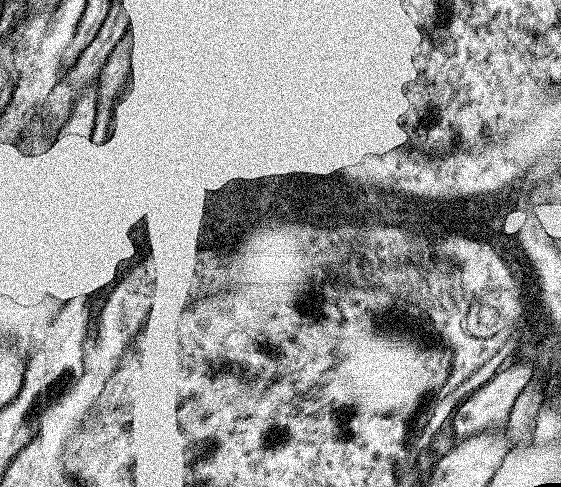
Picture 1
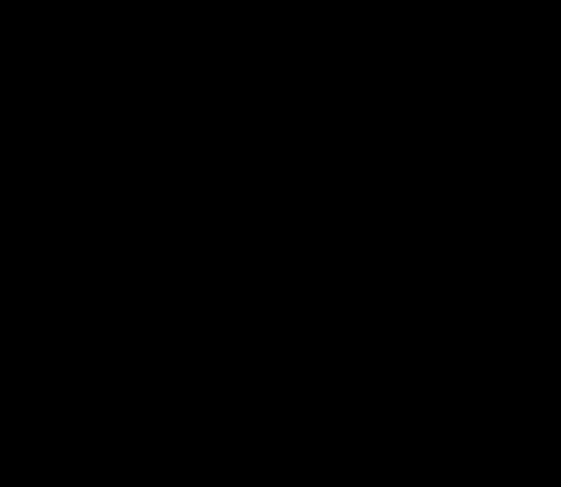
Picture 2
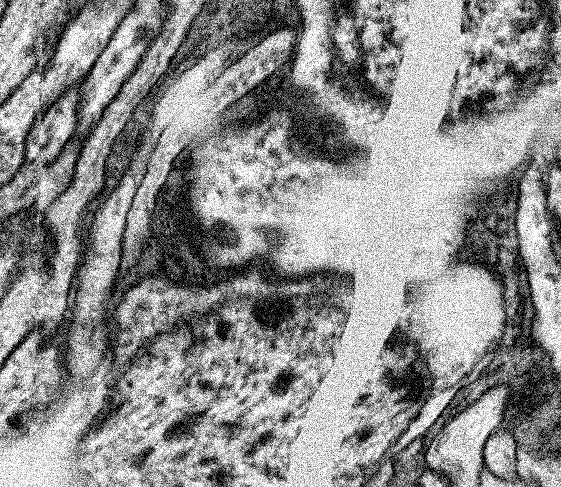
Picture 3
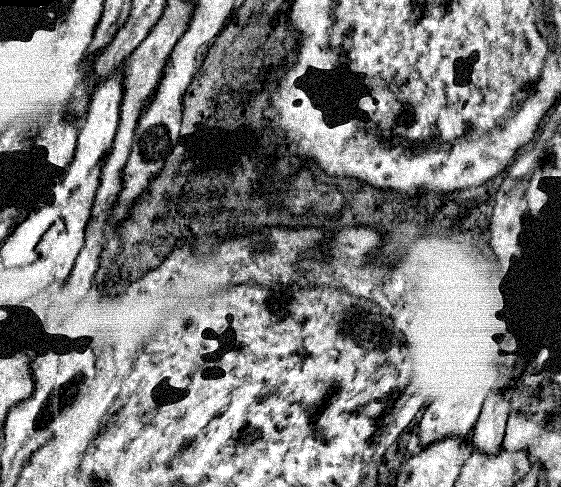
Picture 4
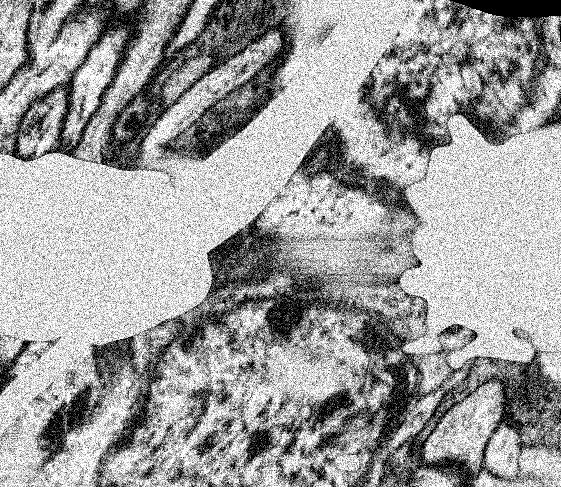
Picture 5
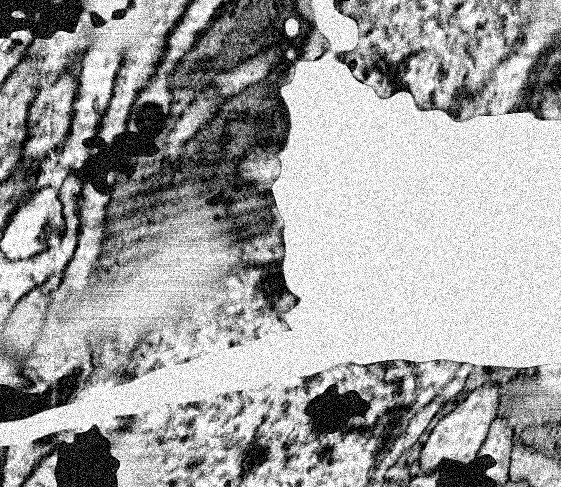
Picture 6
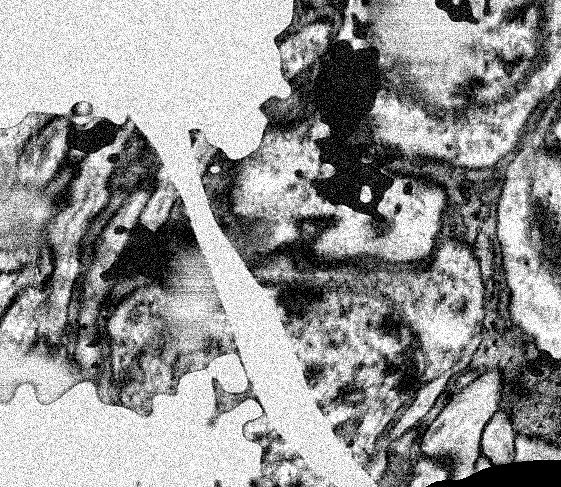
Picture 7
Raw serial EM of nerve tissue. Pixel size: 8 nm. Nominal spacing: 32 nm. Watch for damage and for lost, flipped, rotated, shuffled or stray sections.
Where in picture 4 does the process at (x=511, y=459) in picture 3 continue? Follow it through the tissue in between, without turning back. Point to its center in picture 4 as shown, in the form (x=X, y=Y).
(x=489, y=436)

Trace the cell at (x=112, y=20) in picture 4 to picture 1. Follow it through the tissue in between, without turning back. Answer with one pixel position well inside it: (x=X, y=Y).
(x=98, y=7)

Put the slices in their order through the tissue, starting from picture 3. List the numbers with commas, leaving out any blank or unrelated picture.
3, 7, 5, 6, 4, 1

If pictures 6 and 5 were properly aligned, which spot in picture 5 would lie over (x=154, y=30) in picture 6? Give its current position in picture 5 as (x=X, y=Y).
(x=146, y=43)

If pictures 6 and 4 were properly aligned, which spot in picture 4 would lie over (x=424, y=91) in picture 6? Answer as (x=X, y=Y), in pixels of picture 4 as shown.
(x=429, y=115)

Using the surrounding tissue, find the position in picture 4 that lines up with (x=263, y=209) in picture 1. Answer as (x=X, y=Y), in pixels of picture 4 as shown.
(x=235, y=207)

